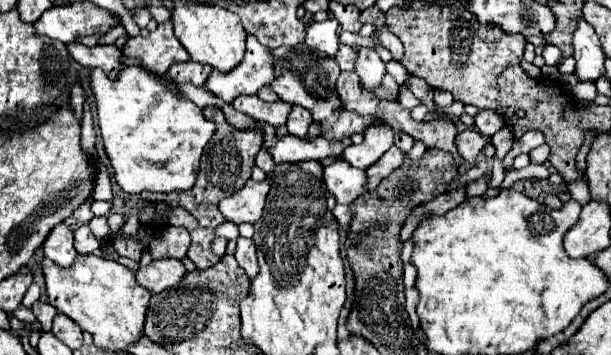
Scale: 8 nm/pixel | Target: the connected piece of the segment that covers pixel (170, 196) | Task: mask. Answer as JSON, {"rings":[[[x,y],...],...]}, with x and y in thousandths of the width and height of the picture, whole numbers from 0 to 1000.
{"rings":[[[336,301],[332,307],[336,335],[352,346],[352,375],[349,392],[342,397],[342,414],[336,414],[336,437],[329,442],[329,476],[322,487],[322,510],[309,538],[283,538],[283,544],[231,544],[231,561],[241,572],[254,572],[254,566],[270,566],[283,583],[300,583],[306,589],[332,639],[352,645],[358,628],[368,623],[368,611],[362,606],[362,594],[355,589],[355,572],[375,549],[381,549],[385,538],[391,538],[401,510],[411,499],[411,476],[417,465],[417,437],[427,425],[430,414],[430,369],[427,358],[411,358],[408,369],[381,369],[375,358],[375,341],[368,335],[365,313],[358,301]]]}

